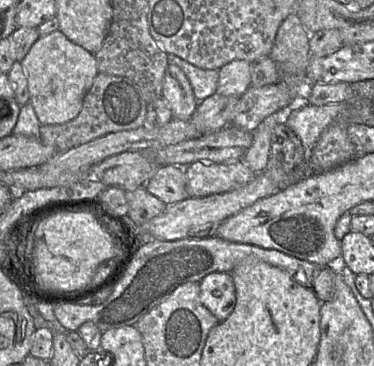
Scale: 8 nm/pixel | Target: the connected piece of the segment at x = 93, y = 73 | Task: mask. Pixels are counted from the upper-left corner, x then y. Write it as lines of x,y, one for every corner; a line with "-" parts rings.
59,29
40,36
21,64
28,80
30,103
41,125
60,125
76,118
99,73
95,55
70,41

